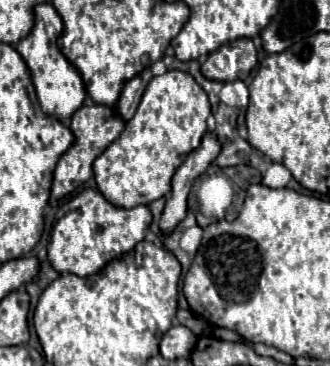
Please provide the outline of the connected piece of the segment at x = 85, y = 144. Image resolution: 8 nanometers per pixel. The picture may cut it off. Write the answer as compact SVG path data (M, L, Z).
M84 104L80 110L74 112L70 128L76 136L74 144L62 154L62 158L58 160L58 166L54 170L54 182L52 182L52 204L58 204L62 198L74 194L90 176L92 176L92 162L120 136L120 132L124 130L126 122L120 118L120 114L108 106L108 114L106 114L106 106L100 104Z

